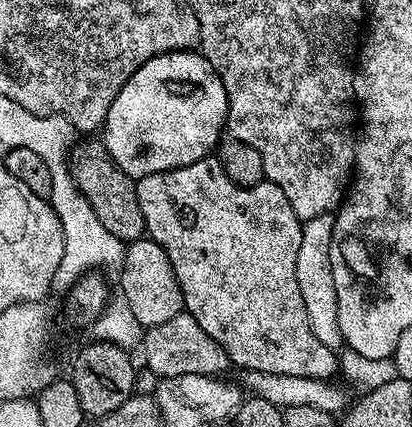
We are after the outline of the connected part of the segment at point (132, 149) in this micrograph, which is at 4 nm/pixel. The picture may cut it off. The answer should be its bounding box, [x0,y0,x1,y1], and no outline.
[102,50,228,180]

